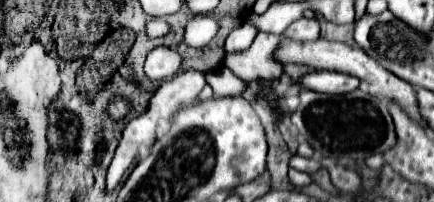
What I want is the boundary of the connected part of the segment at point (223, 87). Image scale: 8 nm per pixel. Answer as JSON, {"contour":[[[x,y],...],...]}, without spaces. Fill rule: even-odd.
{"contour":[[[226,66],[208,72],[206,78],[214,88],[214,96],[240,96],[246,90],[246,82],[234,76]]]}

